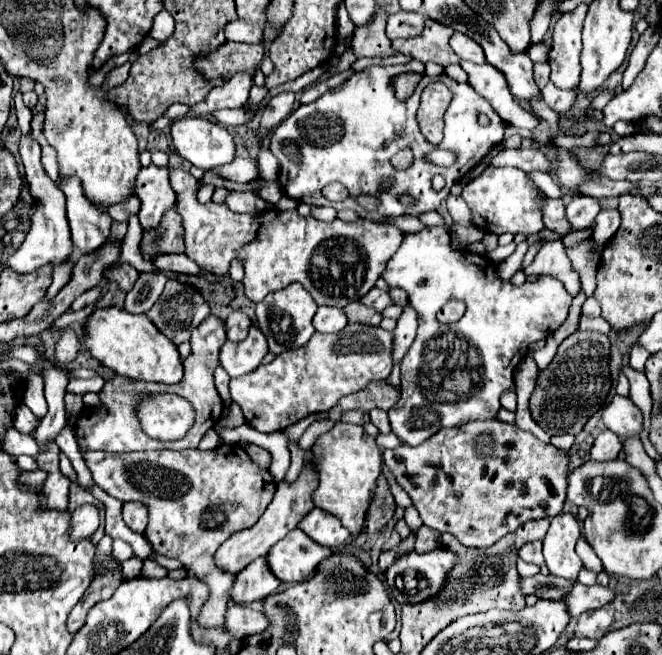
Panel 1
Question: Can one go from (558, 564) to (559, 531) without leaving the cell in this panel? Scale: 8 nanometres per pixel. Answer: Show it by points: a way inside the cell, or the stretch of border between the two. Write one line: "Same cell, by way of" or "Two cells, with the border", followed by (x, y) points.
Same cell, by way of (557, 548)

